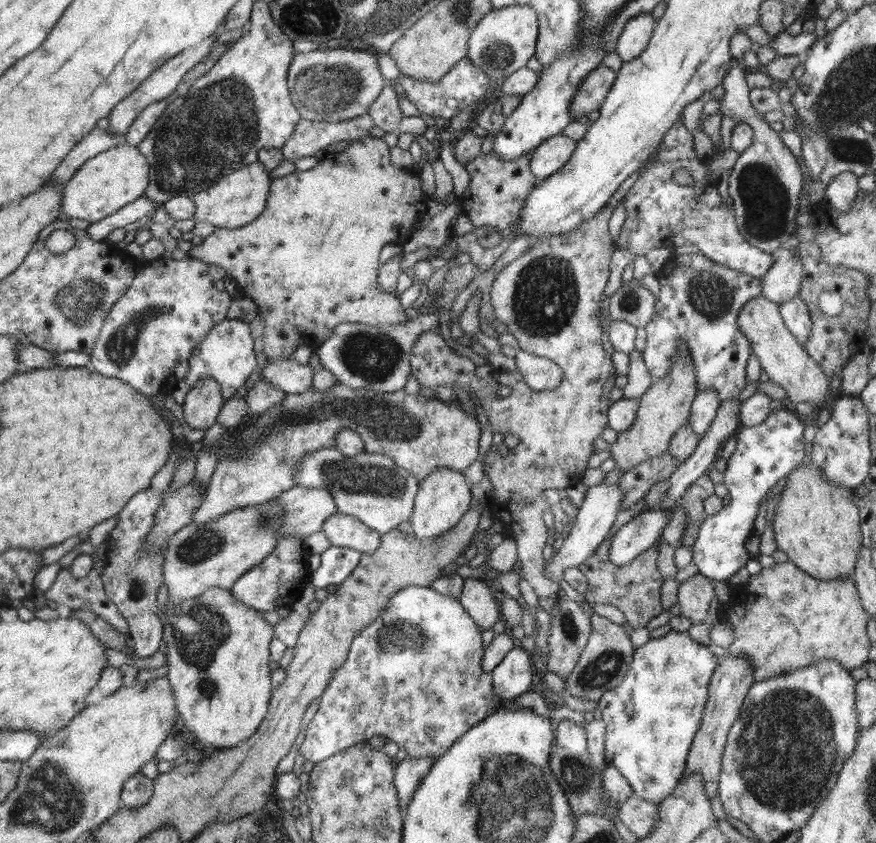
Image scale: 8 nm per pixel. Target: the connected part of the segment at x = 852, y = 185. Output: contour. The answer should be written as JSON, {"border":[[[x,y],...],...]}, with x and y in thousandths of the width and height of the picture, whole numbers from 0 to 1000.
{"border":[[[970,203],[955,206],[943,223],[939,237],[957,251],[968,251],[981,227],[979,210]]]}

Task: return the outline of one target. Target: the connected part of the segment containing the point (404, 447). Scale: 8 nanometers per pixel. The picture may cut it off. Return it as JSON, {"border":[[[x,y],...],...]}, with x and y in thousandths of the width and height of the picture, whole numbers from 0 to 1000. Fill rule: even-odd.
{"border":[[[381,454],[380,460],[377,459],[370,465],[360,464],[356,459],[347,465],[341,466],[326,466],[326,472],[317,482],[307,484],[303,490],[289,495],[288,499],[283,503],[276,504],[273,509],[269,509],[261,524],[258,526],[253,531],[251,531],[250,541],[248,543],[247,555],[240,572],[235,577],[233,584],[233,592],[228,597],[228,601],[224,604],[221,609],[220,618],[233,622],[235,618],[241,618],[248,616],[249,612],[267,605],[267,603],[279,603],[279,600],[297,600],[306,594],[311,594],[330,579],[333,579],[337,574],[337,559],[338,552],[349,542],[354,540],[354,536],[361,536],[365,533],[380,531],[381,523],[384,523],[384,515],[388,514],[388,509],[402,510],[410,515],[413,520],[413,526],[416,526],[417,536],[424,539],[432,539],[444,542],[454,554],[461,555],[463,560],[468,560],[468,565],[473,565],[478,572],[486,568],[486,565],[491,565],[493,560],[498,558],[505,558],[505,555],[511,555],[511,558],[518,558],[518,560],[525,560],[530,563],[532,555],[537,554],[538,550],[546,543],[547,534],[547,521],[549,518],[548,502],[541,492],[530,488],[525,478],[513,478],[503,476],[500,472],[487,472],[483,469],[470,469],[463,466],[461,461],[451,463],[447,465],[429,465],[421,464],[420,461],[409,461],[404,463],[397,460],[397,458],[390,454]]]}

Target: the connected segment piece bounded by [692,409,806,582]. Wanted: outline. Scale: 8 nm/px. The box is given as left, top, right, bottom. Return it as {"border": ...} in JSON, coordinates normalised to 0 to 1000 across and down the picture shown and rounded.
{"border":[[[890,485],[880,488],[870,503],[845,505],[841,510],[840,535],[831,546],[825,571],[831,579],[833,598],[801,618],[791,648],[790,669],[797,674],[798,681],[815,690],[831,690],[845,674],[852,671],[856,662],[849,647],[861,635],[861,618],[868,595],[889,569],[896,569],[906,555],[917,550],[920,541],[919,504],[906,489]]]}

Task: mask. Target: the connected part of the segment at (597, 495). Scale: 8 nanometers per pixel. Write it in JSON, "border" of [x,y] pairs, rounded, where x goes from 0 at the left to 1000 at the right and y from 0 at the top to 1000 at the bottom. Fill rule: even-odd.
{"border":[[[686,573],[683,577],[672,578],[671,586],[660,604],[660,611],[648,636],[644,639],[639,651],[635,652],[636,656],[630,662],[630,667],[628,669],[622,667],[620,680],[628,690],[640,694],[644,689],[644,676],[646,674],[660,674],[688,644],[696,626],[699,626],[699,622],[703,619],[708,597],[710,597],[710,581],[705,574]]]}

